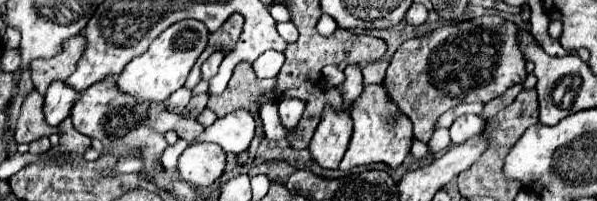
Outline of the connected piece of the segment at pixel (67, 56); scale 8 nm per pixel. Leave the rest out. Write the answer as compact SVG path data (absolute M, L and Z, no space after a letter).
M80 35L70 37L62 43L62 53L50 59L34 59L32 61L32 81L34 89L44 95L48 85L54 81L64 81L72 71L78 55L82 55L82 43L86 43Z

